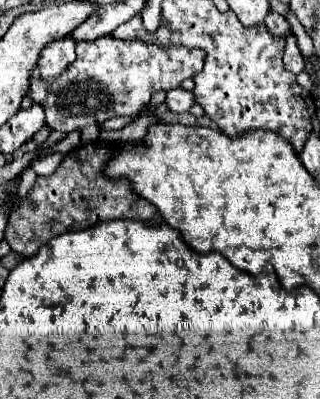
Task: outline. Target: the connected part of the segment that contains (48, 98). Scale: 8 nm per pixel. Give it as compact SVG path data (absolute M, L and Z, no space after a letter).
M100 36L76 44L76 60L56 78L30 78L28 96L42 104L46 124L52 130L70 134L74 130L86 134L94 126L116 116L138 114L158 90L172 90L182 80L198 74L204 66L204 52L186 46L156 46L134 40L120 40L114 36Z

